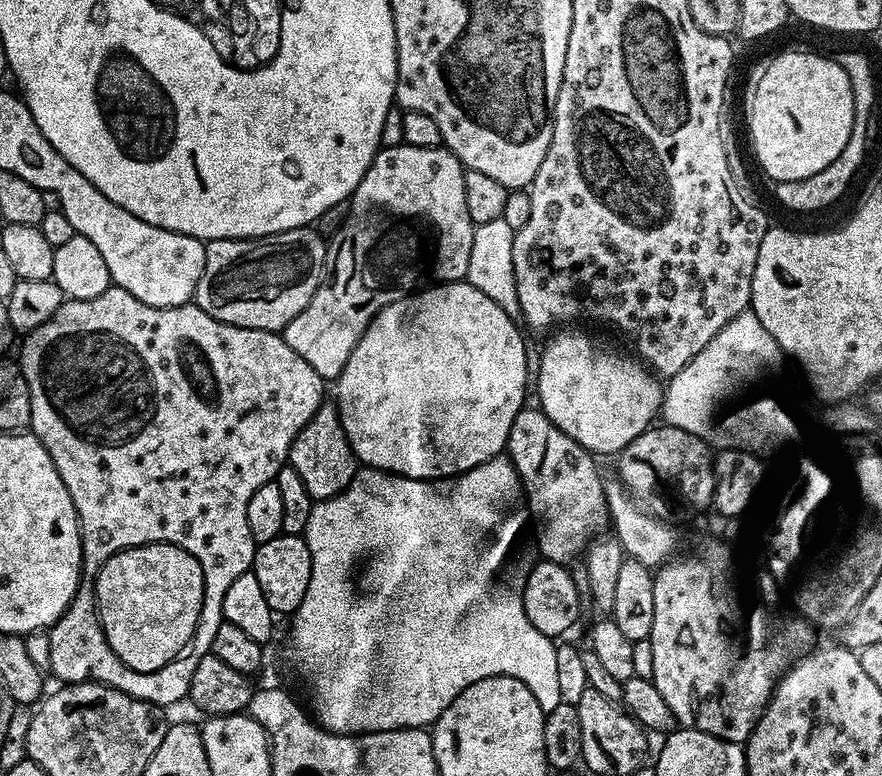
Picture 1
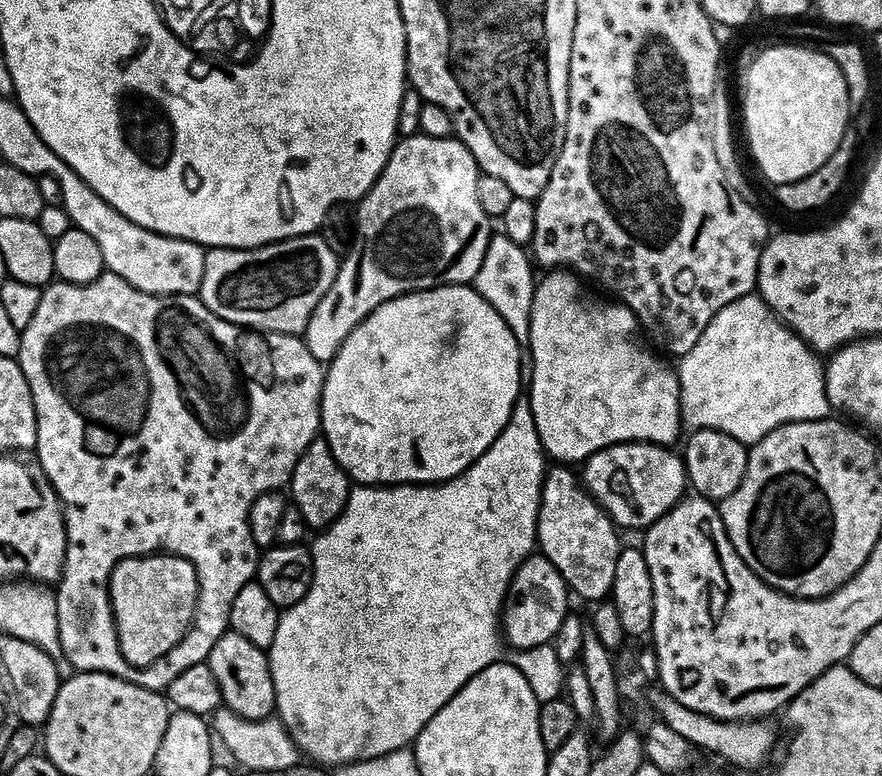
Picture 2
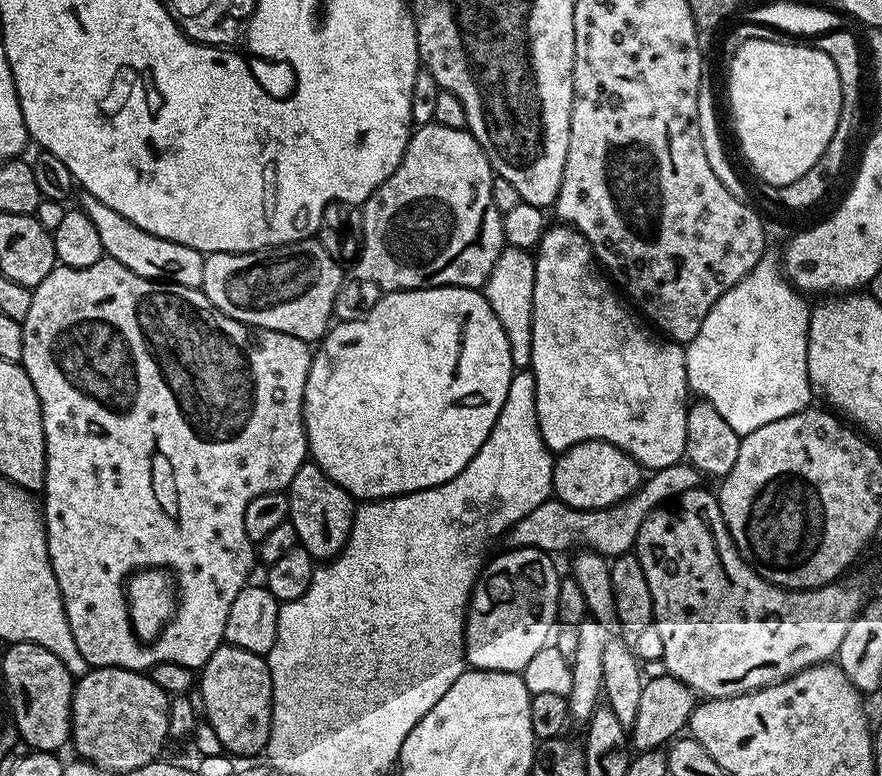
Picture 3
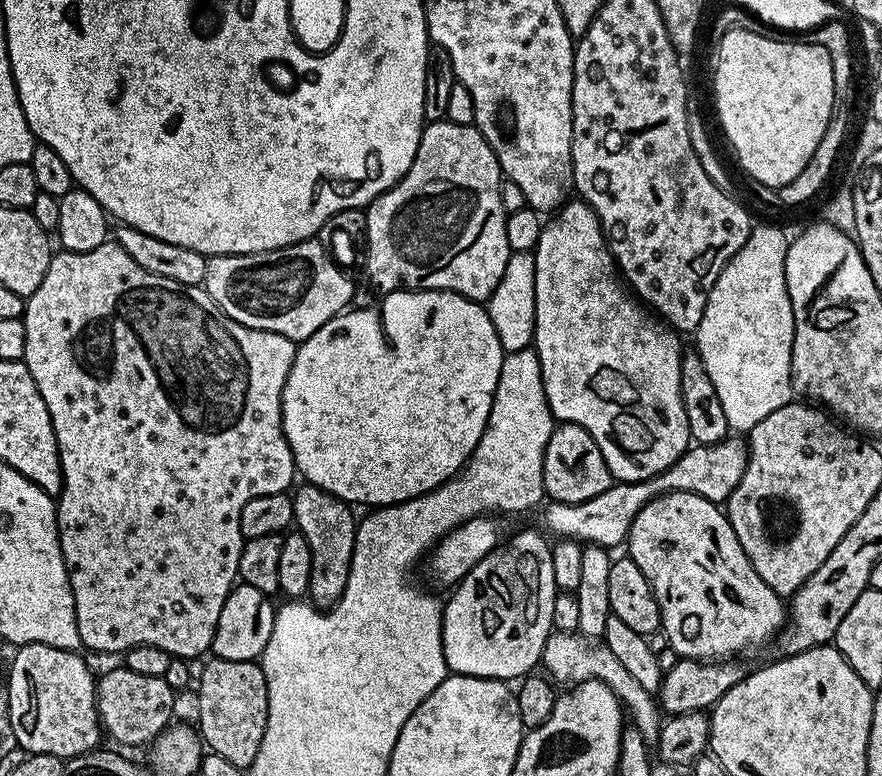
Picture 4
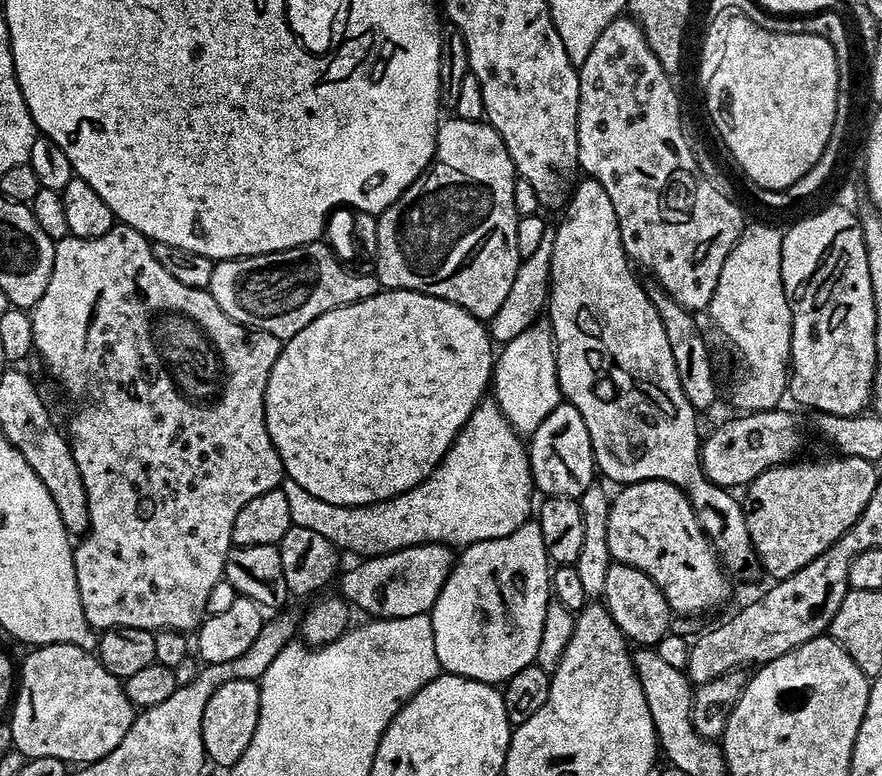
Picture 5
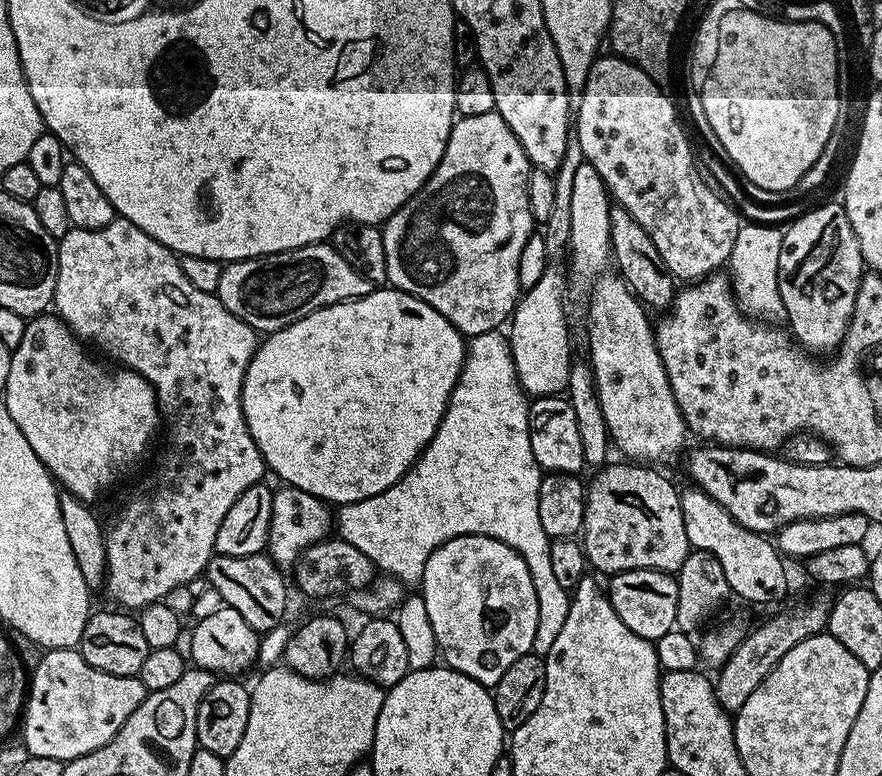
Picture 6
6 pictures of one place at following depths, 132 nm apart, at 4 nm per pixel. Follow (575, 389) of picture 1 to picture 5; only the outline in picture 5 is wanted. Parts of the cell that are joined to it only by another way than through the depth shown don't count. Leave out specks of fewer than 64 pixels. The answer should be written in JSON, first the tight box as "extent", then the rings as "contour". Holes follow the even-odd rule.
{"extent":[546,178,757,573],"contour":[[[584,178],[577,183],[571,198],[568,199],[566,207],[563,209],[564,217],[560,220],[560,225],[554,228],[554,254],[550,258],[550,270],[552,271],[552,283],[548,289],[548,302],[546,305],[546,319],[552,326],[552,337],[556,343],[556,365],[558,366],[558,386],[561,397],[567,403],[573,404],[582,414],[582,422],[586,422],[586,430],[590,430],[590,442],[592,443],[592,453],[596,459],[596,467],[599,475],[605,481],[613,480],[616,486],[633,484],[639,480],[665,480],[674,486],[678,486],[686,494],[694,514],[698,518],[698,526],[703,530],[712,548],[723,567],[729,573],[744,572],[751,564],[757,563],[756,551],[750,542],[750,534],[746,530],[746,518],[744,517],[743,503],[735,500],[733,493],[727,488],[718,486],[710,482],[710,478],[704,476],[704,467],[700,464],[700,449],[702,447],[701,433],[696,433],[697,409],[682,394],[682,382],[678,382],[678,370],[674,366],[674,354],[670,354],[670,341],[666,338],[666,330],[662,327],[662,318],[658,318],[658,310],[654,310],[654,302],[650,302],[648,289],[642,283],[636,281],[633,265],[628,256],[624,253],[622,238],[618,230],[618,214],[614,214],[614,205],[602,190],[602,186],[597,180]]]}

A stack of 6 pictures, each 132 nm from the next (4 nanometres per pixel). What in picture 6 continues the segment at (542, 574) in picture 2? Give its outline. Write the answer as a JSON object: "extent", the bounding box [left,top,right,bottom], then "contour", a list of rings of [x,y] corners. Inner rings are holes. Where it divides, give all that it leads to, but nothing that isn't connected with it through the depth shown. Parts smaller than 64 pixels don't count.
{"extent":[418,536,538,686],"contour":[[[459,536],[458,538],[450,538],[450,542],[446,542],[442,546],[438,546],[438,550],[434,550],[434,554],[430,554],[430,558],[424,564],[424,578],[418,585],[419,591],[422,590],[422,599],[426,602],[426,614],[430,614],[430,626],[434,626],[434,638],[437,645],[441,649],[444,648],[448,653],[443,653],[442,660],[447,667],[452,668],[456,672],[466,674],[470,678],[474,678],[479,684],[485,686],[494,686],[502,678],[502,674],[506,674],[506,670],[510,666],[514,666],[514,662],[518,662],[518,658],[529,655],[532,652],[532,643],[534,642],[534,630],[538,626],[538,594],[534,582],[530,578],[530,570],[526,566],[524,557],[516,553],[510,546],[506,546],[502,542],[498,542],[489,536]]]}

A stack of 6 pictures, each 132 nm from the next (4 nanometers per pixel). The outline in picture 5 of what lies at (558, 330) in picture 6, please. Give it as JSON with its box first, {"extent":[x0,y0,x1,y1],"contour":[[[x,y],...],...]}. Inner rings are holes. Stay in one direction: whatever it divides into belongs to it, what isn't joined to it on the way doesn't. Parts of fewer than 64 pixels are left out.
{"extent":[491,318,562,434],"contour":[[[541,318],[532,324],[518,338],[499,349],[492,369],[491,395],[502,410],[502,414],[521,434],[531,434],[542,424],[542,418],[550,414],[562,402],[558,386],[556,365],[556,343],[552,337],[552,326]]]}

